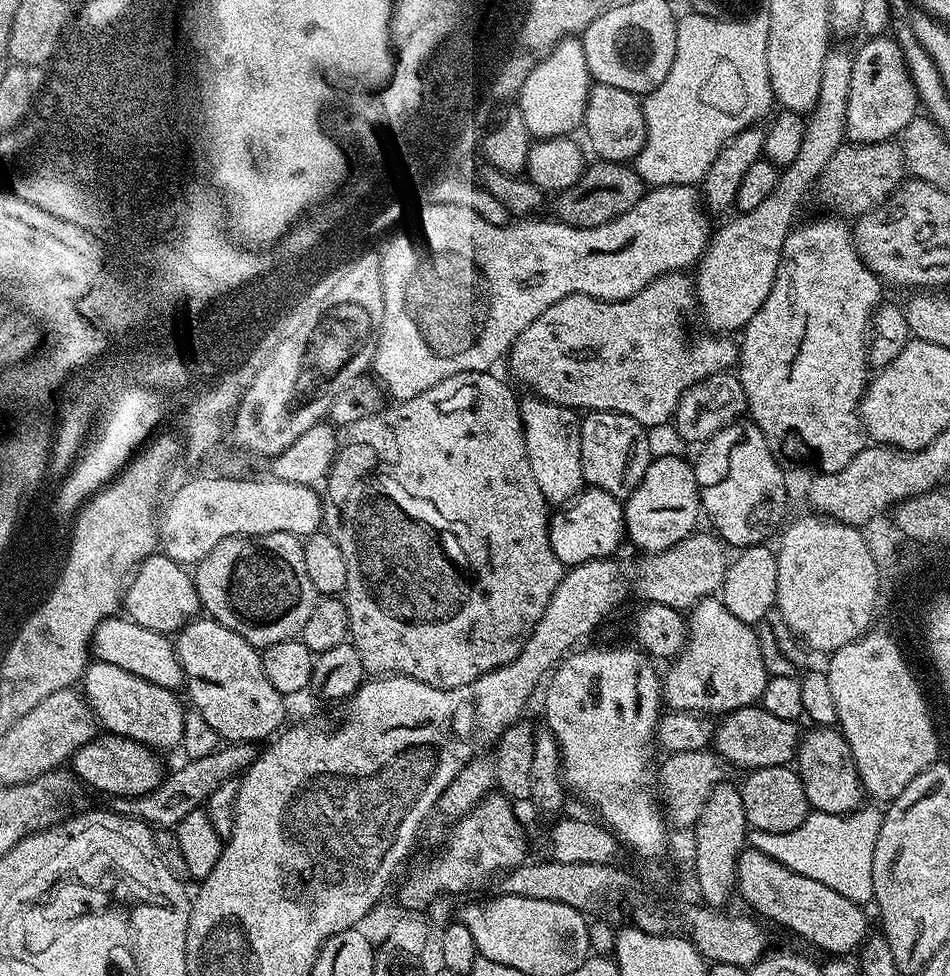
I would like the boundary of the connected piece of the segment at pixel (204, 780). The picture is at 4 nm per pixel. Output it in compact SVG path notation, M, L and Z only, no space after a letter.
M228 742L220 747L224 748L218 749L217 752L208 752L205 756L196 756L173 772L171 769L150 794L111 797L111 811L133 820L142 820L156 830L175 829L176 824L186 818L186 814L203 809L211 801L214 790L235 781L247 772L258 755L257 745L252 742Z

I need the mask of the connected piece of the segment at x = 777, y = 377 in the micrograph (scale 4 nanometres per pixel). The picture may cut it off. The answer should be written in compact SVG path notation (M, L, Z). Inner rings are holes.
M828 214L825 217L825 220L812 220L801 228L800 225L793 227L789 232L780 251L778 274L774 278L774 286L770 286L770 295L767 296L766 302L762 302L762 310L758 310L754 318L750 318L750 322L743 328L738 340L738 375L742 382L742 390L748 399L748 412L752 423L762 430L770 450L781 461L797 460L800 464L813 464L817 473L842 470L842 466L849 464L866 447L866 433L859 410L865 388L870 381L868 341L872 314L882 303L882 297L880 297L882 281L868 269L864 259L856 253L856 245L852 243L849 225L844 225L847 223L835 215Z

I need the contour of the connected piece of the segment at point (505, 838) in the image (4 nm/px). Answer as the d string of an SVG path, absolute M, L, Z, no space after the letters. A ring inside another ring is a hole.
M489 794L471 810L465 811L461 815L465 816L453 826L448 836L448 852L434 857L425 868L409 874L408 881L400 888L401 906L409 908L409 913L419 913L419 908L426 907L439 892L468 892L483 880L490 879L495 872L504 874L525 863L528 840L512 807L514 804L509 797Z

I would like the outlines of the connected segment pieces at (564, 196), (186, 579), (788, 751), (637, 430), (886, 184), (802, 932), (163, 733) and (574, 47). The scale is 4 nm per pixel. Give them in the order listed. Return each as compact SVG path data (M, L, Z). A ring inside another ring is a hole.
M595 161L585 167L582 178L566 191L557 193L553 199L553 215L561 223L575 228L592 229L594 226L602 226L622 214L626 214L644 196L646 185L636 172L635 167L627 163L614 163L612 161Z
M153 554L139 564L127 581L122 593L122 608L127 619L138 626L146 626L146 630L175 634L201 611L202 605L193 573L168 556Z
M763 706L739 708L727 713L714 728L714 751L721 760L743 770L791 765L796 759L796 748L802 735L801 725L795 720L777 718Z
M588 412L581 419L580 433L585 485L606 490L606 494L627 498L640 485L654 459L648 441L648 429L626 414Z
M883 140L877 144L845 142L838 150L834 150L834 158L826 162L826 170L822 170L816 180L814 192L820 195L829 213L844 218L859 218L871 208L885 204L905 179L904 151L900 149L899 143L892 140Z
M756 848L740 852L735 860L735 876L735 891L753 908L753 913L789 928L794 935L826 952L855 953L869 935L868 916L857 901L842 898L838 890L830 890L830 886L782 866Z
M101 660L89 663L84 669L82 695L87 700L88 707L92 709L92 715L96 717L99 727L105 733L125 736L153 750L172 748L184 736L184 708L176 697L179 695L173 689L154 686L154 682L146 682L146 678L138 678L122 670L122 666L110 666L110 662Z
M569 38L556 45L552 52L544 61L538 62L534 70L530 71L530 76L521 86L518 95L518 111L520 117L526 122L526 130L529 137L542 140L552 140L556 136L567 136L575 133L584 123L584 111L588 101L588 90L594 81L586 66L586 50L584 49L583 39Z

